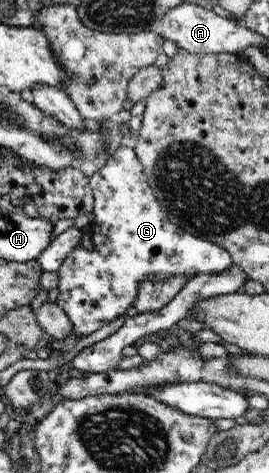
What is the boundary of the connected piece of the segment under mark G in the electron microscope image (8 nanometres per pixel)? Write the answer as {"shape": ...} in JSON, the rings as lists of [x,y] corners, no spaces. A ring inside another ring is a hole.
{"shape":[[[131,143],[120,146],[118,151],[107,159],[106,164],[89,177],[89,184],[94,196],[91,211],[93,220],[89,226],[92,247],[86,248],[79,242],[55,271],[58,274],[56,285],[58,295],[55,303],[68,316],[72,322],[72,333],[80,336],[80,339],[119,317],[123,316],[126,319],[128,317],[126,312],[136,307],[138,303],[138,290],[143,281],[152,281],[155,284],[174,276],[184,276],[189,280],[197,275],[218,275],[231,270],[234,265],[231,255],[223,247],[194,237],[168,221],[167,215],[162,211],[161,205],[153,194],[143,166],[137,159]]]}

